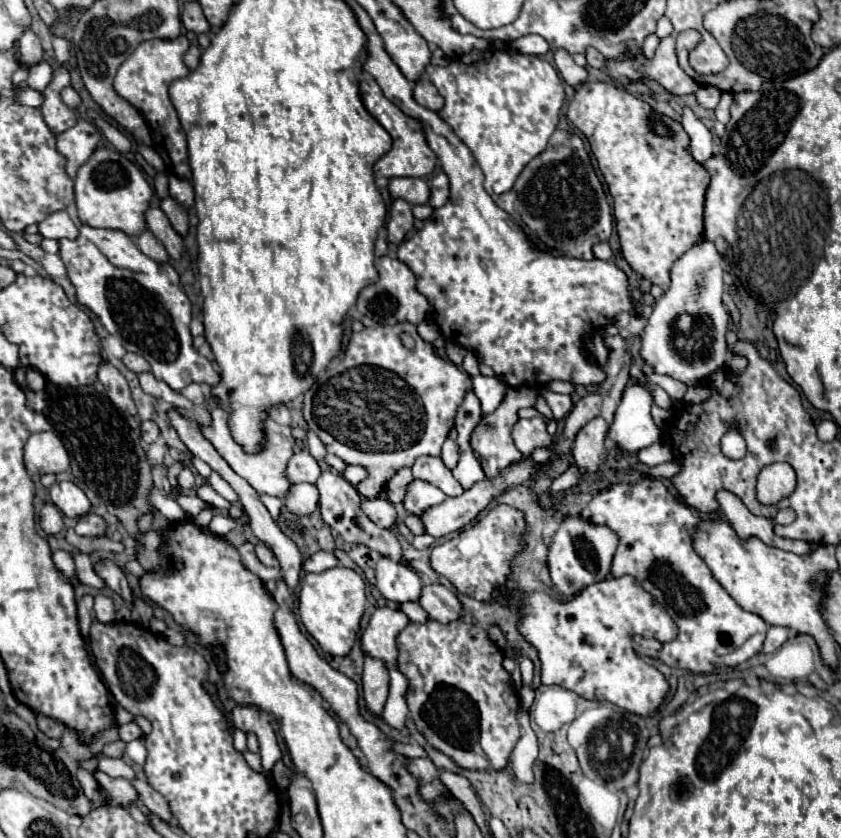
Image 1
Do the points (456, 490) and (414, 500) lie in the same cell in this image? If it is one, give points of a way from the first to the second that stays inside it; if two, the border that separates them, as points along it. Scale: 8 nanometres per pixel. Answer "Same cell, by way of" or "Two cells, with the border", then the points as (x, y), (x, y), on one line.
Two cells, with the border (414, 478), (420, 478), (421, 480), (427, 480), (427, 482), (431, 482), (431, 484), (434, 484), (437, 488), (440, 488), (446, 494), (446, 497)

